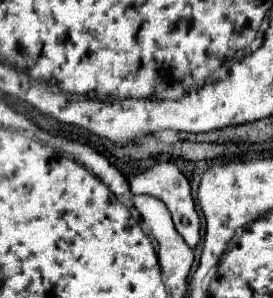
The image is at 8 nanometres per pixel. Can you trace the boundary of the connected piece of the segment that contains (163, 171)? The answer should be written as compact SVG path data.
M159 162L153 168L133 176L129 184L131 184L131 192L133 194L149 194L149 196L159 198L167 206L167 210L171 212L173 224L175 224L177 232L183 236L183 240L191 248L195 248L199 244L199 240L201 240L201 236L199 236L199 216L195 212L195 204L193 204L193 198L191 198L191 186L189 186L187 178L181 174L181 170L175 164Z

